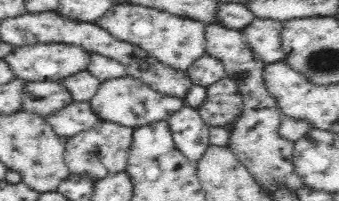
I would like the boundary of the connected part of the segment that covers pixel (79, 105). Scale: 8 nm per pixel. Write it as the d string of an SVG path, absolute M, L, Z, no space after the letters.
M72 101L66 108L43 116L44 120L61 138L73 137L78 132L91 129L99 119L91 111L88 101Z

